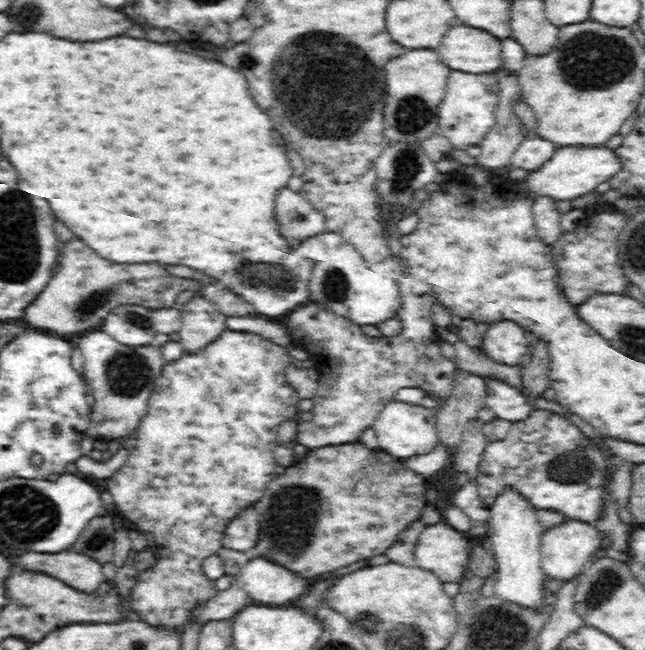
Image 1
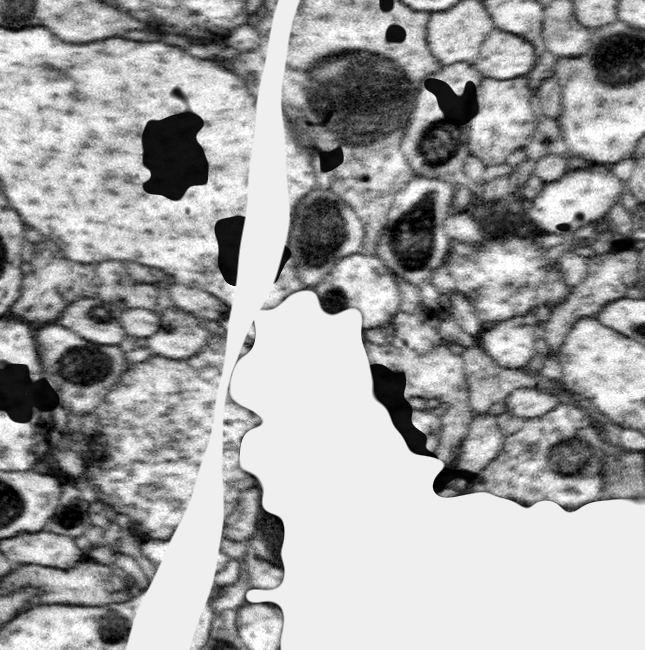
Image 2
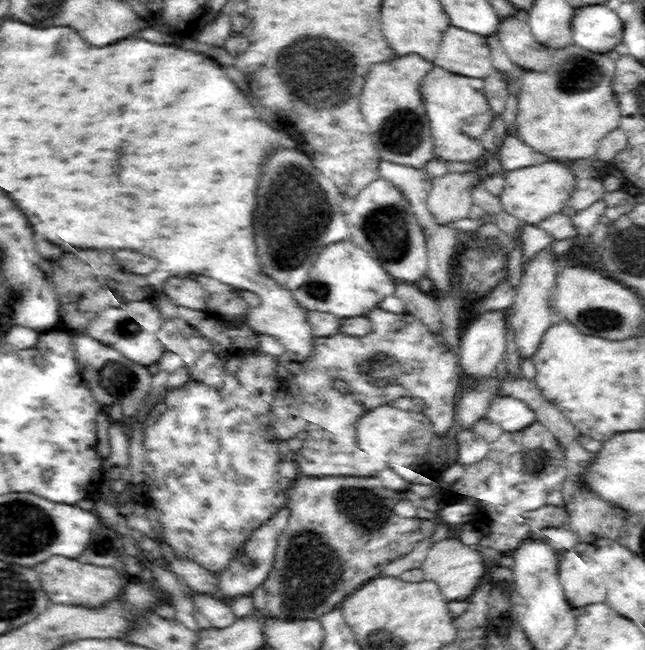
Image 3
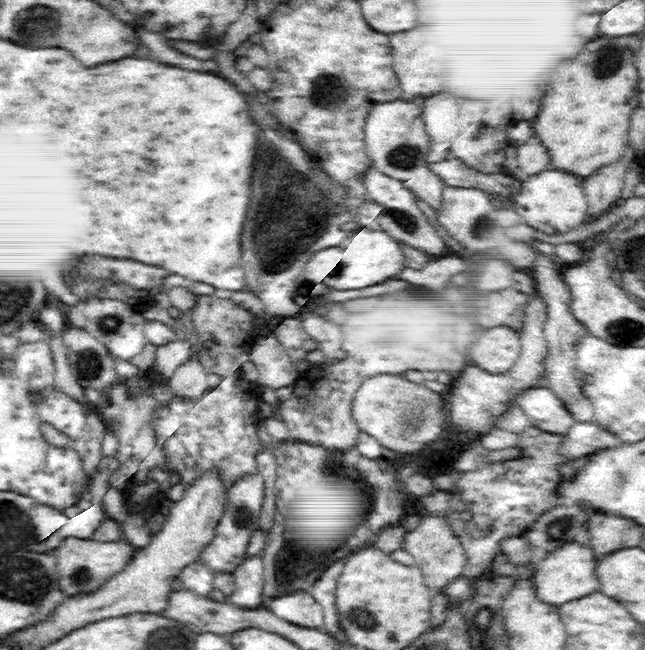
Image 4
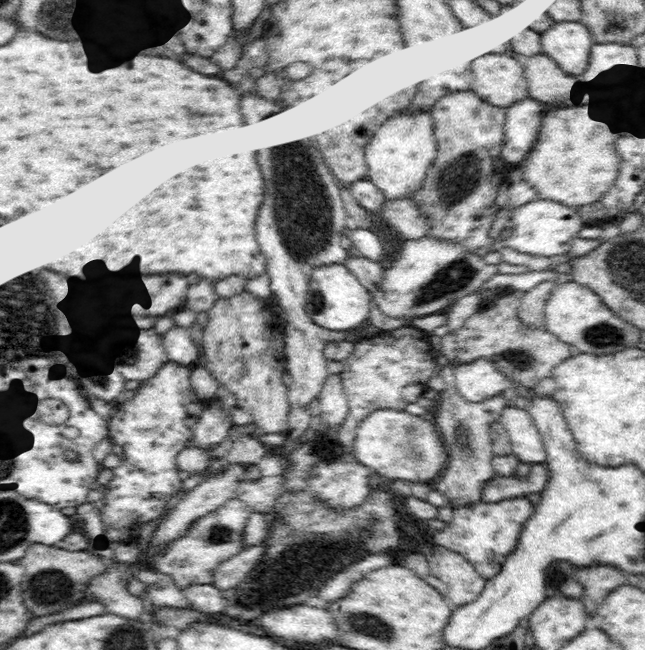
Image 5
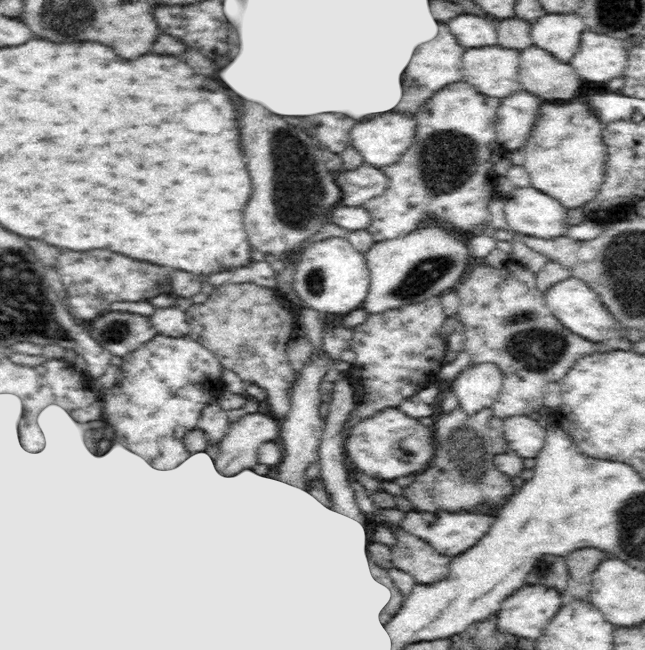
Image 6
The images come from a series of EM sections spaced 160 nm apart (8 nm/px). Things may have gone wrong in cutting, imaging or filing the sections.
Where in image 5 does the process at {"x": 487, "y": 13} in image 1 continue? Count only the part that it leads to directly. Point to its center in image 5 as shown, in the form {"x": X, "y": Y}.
{"x": 471, "y": 16}

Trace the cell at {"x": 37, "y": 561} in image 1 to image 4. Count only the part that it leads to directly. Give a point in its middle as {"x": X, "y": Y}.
{"x": 83, "y": 566}

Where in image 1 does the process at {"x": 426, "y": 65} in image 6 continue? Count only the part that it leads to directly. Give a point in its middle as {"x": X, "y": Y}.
{"x": 419, "y": 23}

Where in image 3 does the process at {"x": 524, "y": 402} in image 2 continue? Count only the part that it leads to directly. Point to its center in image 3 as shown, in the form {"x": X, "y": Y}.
{"x": 514, "y": 415}

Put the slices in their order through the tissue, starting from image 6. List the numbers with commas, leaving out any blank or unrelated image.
6, 5, 4, 3, 2, 1

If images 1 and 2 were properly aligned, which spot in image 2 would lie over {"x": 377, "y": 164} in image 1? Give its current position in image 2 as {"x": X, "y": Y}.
{"x": 404, "y": 179}

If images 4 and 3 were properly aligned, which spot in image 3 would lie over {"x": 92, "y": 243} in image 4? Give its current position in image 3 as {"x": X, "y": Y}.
{"x": 65, "y": 231}

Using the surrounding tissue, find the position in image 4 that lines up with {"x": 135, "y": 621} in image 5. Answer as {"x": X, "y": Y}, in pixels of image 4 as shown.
{"x": 174, "y": 620}

